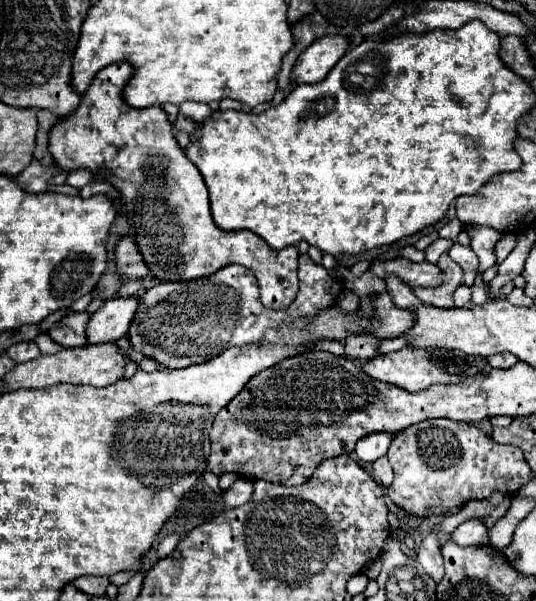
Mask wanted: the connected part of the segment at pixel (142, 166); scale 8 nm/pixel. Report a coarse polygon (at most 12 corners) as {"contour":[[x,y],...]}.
{"contour":[[131,63],[101,69],[49,133],[65,171],[121,191],[151,275],[239,263],[261,301],[297,295],[297,247],[215,225],[197,167]]}

